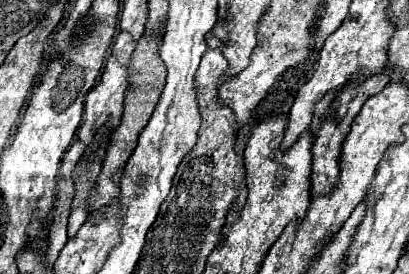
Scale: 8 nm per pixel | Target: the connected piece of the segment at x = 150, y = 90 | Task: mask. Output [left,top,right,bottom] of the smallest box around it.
[93,37,165,209]

